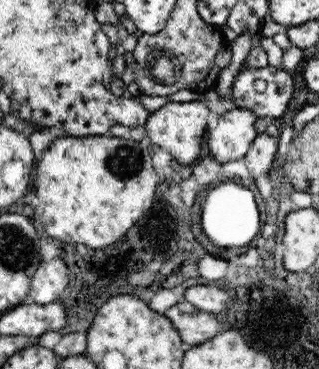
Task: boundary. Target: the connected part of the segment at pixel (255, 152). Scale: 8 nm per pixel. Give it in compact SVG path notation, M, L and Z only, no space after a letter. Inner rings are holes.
M266 133L259 134L244 155L249 171L257 176L266 176L271 169L275 153L277 153L278 138Z

